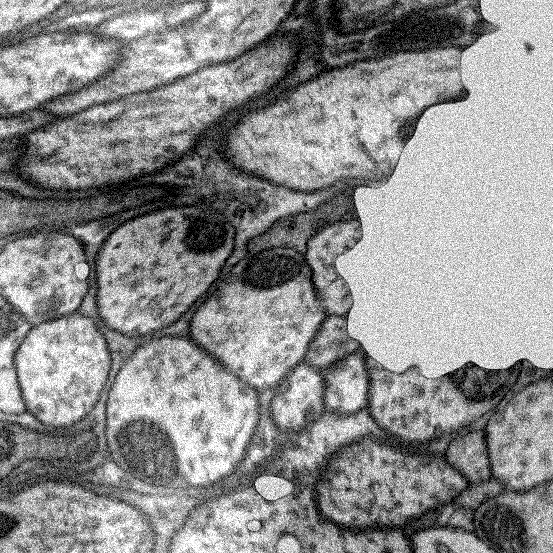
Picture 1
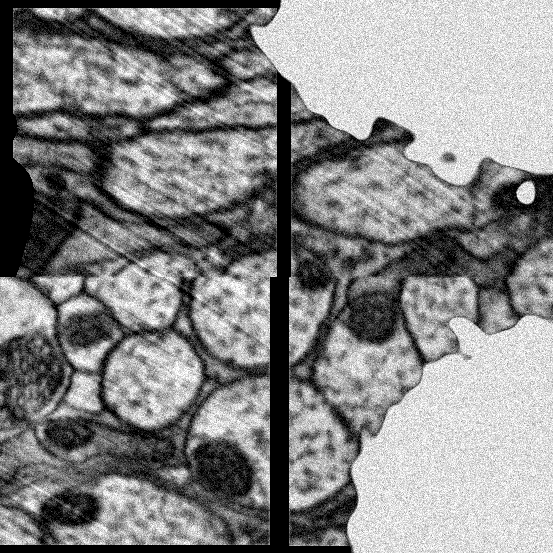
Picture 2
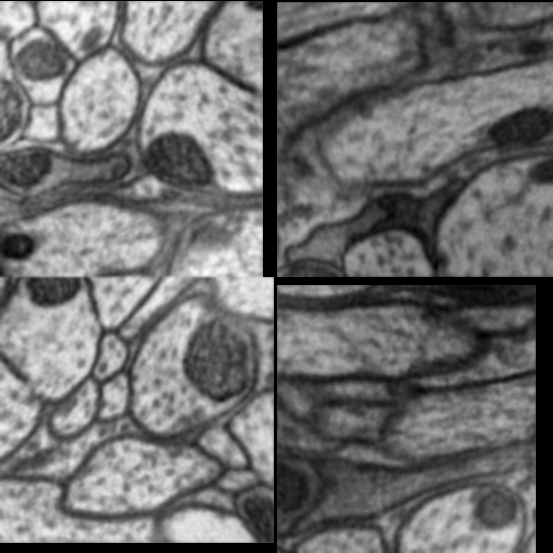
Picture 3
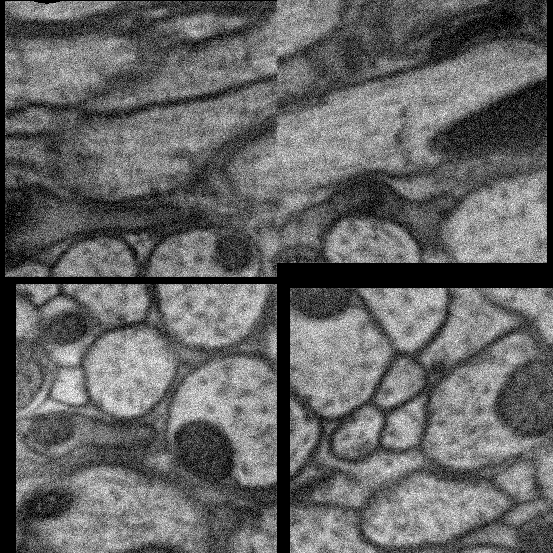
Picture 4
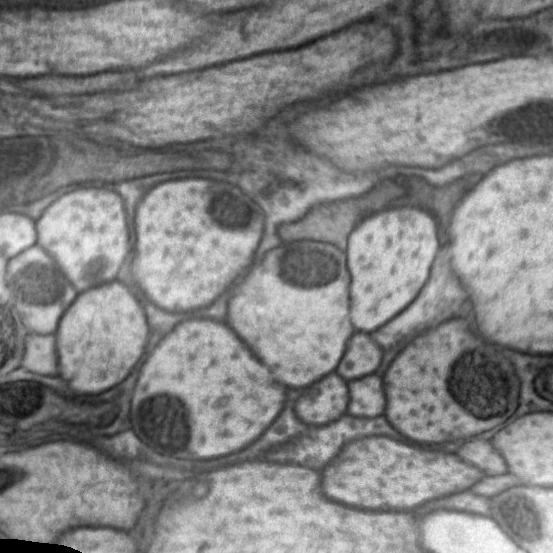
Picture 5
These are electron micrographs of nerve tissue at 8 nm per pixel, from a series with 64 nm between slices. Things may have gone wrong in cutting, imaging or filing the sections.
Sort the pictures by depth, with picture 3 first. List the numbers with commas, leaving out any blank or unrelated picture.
3, 5, 1, 4, 2

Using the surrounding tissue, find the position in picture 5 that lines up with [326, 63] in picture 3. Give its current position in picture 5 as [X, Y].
[327, 64]

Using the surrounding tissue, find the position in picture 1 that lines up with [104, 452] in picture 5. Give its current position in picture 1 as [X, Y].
[90, 490]

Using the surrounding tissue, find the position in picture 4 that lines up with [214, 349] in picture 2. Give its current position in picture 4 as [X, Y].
[187, 335]

